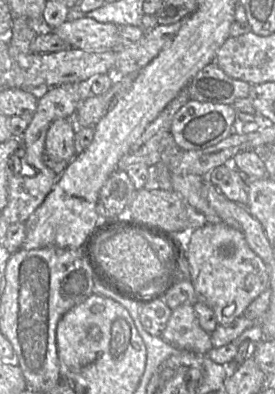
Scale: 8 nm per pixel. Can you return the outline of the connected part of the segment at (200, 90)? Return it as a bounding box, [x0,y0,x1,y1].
[186,62,251,105]

